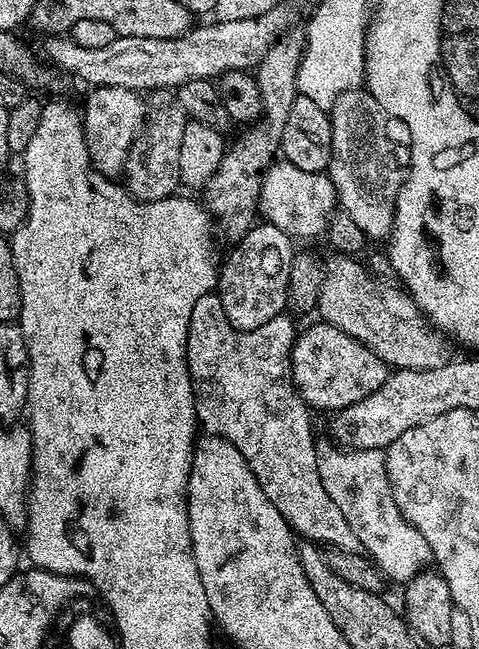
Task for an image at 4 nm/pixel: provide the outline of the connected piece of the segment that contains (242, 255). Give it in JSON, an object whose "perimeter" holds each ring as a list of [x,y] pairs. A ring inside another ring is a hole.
{"perimeter":[[[267,222],[251,227],[233,246],[217,273],[216,295],[227,321],[240,332],[249,332],[281,315],[288,303],[287,288],[291,262],[295,256],[293,239]]]}

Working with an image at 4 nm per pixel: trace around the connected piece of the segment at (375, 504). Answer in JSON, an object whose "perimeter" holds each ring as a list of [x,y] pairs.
{"perimeter":[[[331,447],[319,453],[318,470],[322,486],[326,486],[326,494],[330,494],[338,510],[342,510],[354,534],[358,534],[358,542],[362,542],[372,563],[389,581],[407,582],[425,571],[432,560],[432,551],[426,538],[422,538],[422,534],[402,518],[402,510],[398,510],[394,502],[384,465],[384,452],[378,448]]]}

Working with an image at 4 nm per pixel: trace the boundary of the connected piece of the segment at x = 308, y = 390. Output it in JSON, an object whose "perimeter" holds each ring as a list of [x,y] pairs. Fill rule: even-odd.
{"perimeter":[[[315,323],[305,332],[303,329],[292,343],[292,380],[296,384],[296,393],[309,409],[321,408],[327,414],[335,414],[374,394],[374,390],[386,382],[390,369],[374,350],[366,350],[362,342],[350,338],[350,334],[338,330],[338,326]]]}

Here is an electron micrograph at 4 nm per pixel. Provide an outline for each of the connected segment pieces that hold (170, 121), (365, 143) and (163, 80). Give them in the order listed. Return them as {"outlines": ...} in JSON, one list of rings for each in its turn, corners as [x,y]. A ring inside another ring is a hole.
{"outlines":[[[[157,93],[154,106],[147,111],[146,121],[131,146],[130,154],[124,163],[122,182],[135,200],[146,204],[167,201],[177,195],[181,170],[179,169],[179,151],[182,135],[188,123],[188,112],[177,100],[170,100],[169,93]]],[[[367,87],[346,90],[330,109],[332,137],[326,175],[336,191],[339,207],[362,229],[369,241],[387,241],[394,226],[394,210],[400,188],[406,183],[405,173],[396,165],[384,111],[368,93]]],[[[284,2],[277,3],[276,7],[266,10],[257,17],[246,18],[242,21],[224,21],[217,19],[216,24],[204,24],[201,28],[193,27],[180,37],[172,40],[166,38],[122,37],[117,36],[110,46],[101,46],[94,50],[86,46],[78,46],[67,35],[49,35],[44,41],[44,56],[53,69],[61,73],[69,72],[80,80],[85,80],[88,86],[98,88],[125,88],[131,92],[147,93],[147,88],[153,90],[173,90],[193,81],[219,78],[228,71],[254,70],[266,58],[266,54],[280,41],[280,37],[293,27],[300,12]]]]}

